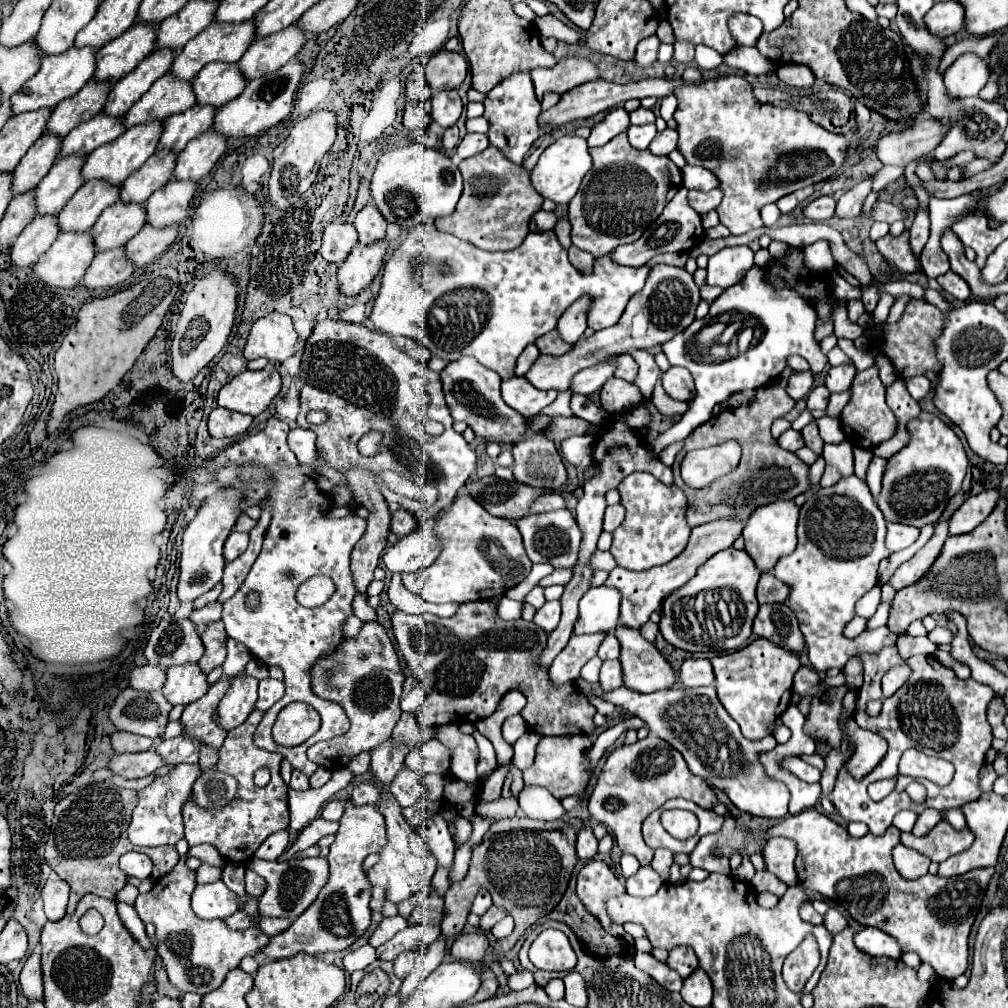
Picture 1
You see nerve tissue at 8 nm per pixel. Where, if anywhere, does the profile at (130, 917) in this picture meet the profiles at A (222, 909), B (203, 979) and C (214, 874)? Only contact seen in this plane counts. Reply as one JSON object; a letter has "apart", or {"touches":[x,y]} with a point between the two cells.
{"A":"apart","B":{"touches":[138,914]},"C":"apart"}

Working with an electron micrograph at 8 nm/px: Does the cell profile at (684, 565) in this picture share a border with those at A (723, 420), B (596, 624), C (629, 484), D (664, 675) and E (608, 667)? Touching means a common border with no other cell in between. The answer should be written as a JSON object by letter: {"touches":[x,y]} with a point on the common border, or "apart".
{"A":{"touches":[719,519]},"B":{"touches":[620,599]},"C":{"touches":[660,564]},"D":{"touches":[628,626]},"E":"apart"}

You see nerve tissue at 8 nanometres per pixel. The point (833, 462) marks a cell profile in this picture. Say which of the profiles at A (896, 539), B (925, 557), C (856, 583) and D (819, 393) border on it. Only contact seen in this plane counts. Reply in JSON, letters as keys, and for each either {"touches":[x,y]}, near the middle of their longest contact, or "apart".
{"A":"apart","B":"apart","C":{"touches":[838,480]},"D":"apart"}

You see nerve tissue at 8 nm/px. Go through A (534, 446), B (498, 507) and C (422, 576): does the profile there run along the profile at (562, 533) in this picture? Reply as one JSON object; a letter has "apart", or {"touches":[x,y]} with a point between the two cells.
{"A":"apart","B":{"touches":[522,516]},"C":{"touches":[523,542]}}

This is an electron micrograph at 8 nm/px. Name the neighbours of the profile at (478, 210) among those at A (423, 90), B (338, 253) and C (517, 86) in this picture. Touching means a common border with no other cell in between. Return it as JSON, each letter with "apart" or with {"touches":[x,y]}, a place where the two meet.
{"A":"apart","B":"apart","C":{"touches":[505,155]}}

